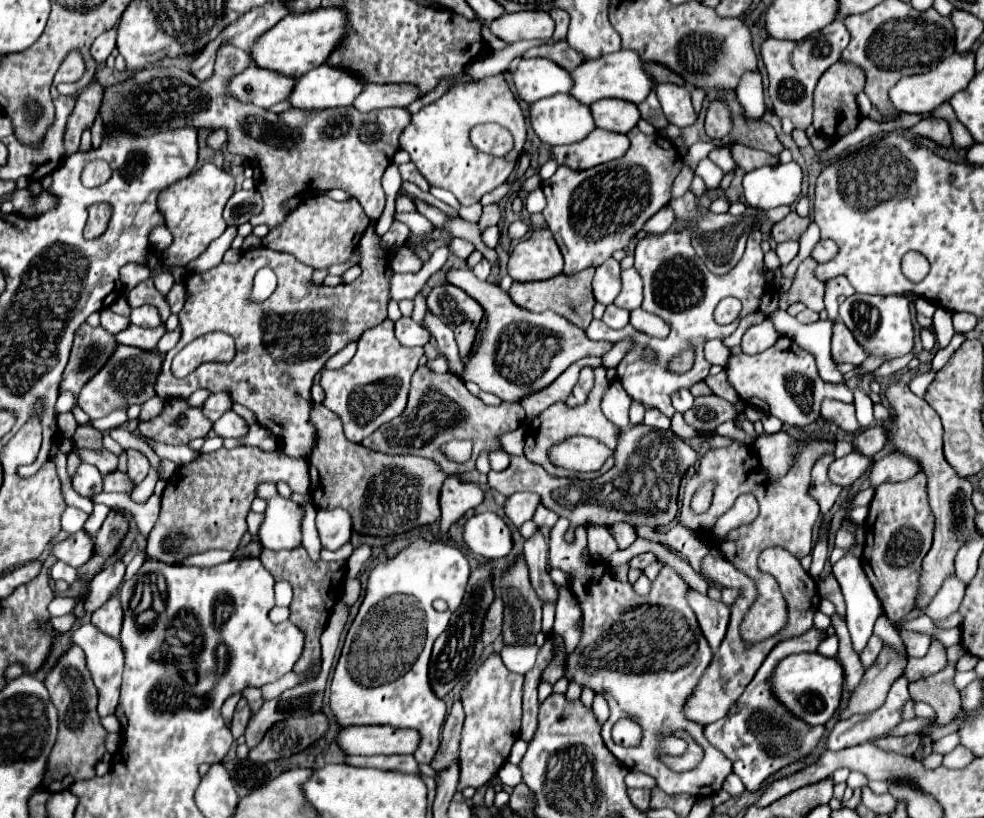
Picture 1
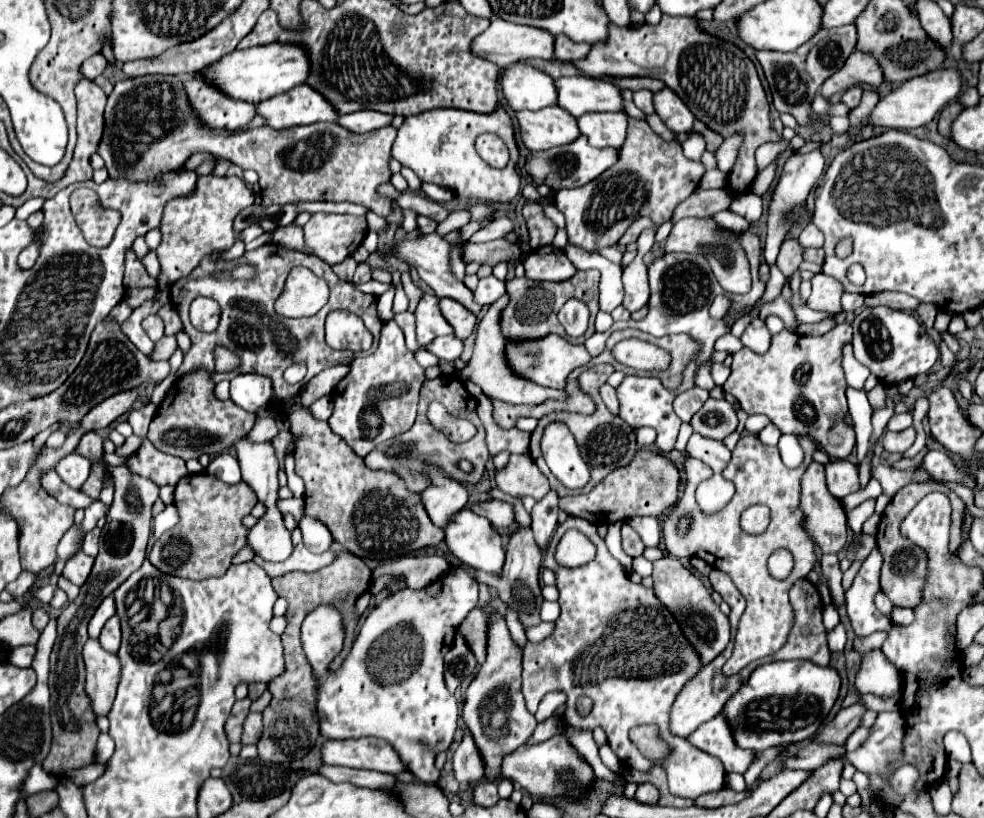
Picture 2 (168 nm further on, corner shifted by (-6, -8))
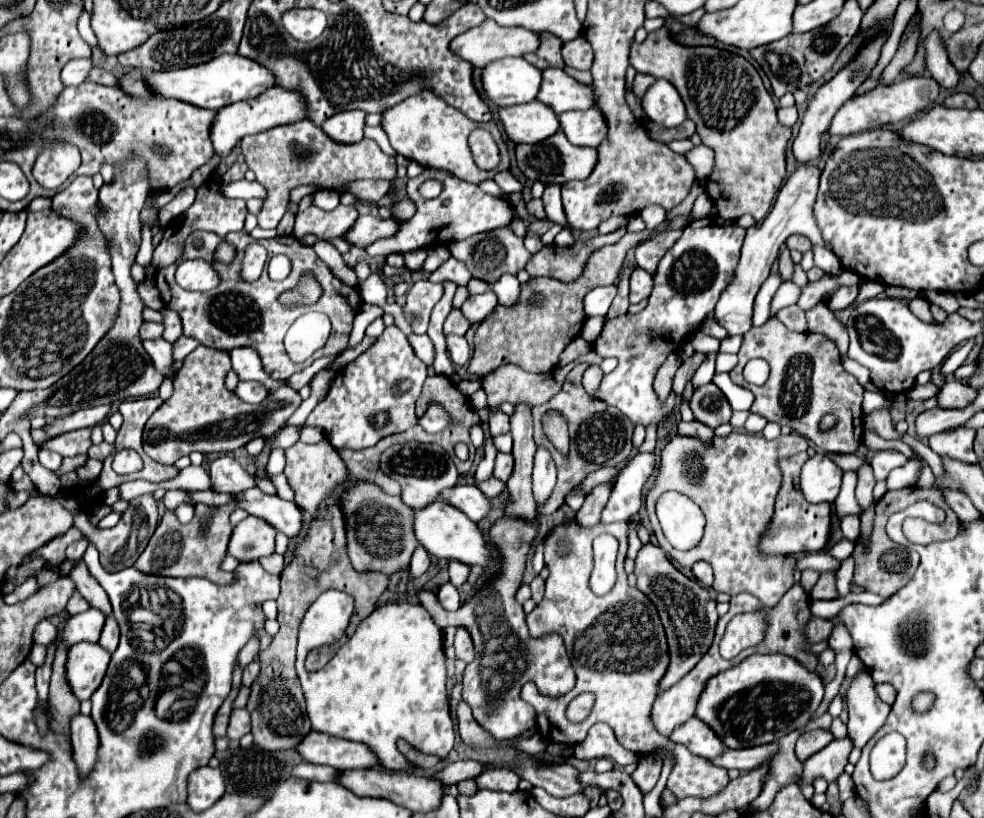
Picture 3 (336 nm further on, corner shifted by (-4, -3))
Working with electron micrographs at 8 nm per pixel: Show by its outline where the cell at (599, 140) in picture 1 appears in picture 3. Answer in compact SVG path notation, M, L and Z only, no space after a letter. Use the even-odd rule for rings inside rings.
M563 131L551 135L549 139L535 143L535 145L517 145L517 167L527 179L549 183L567 183L573 179L587 179L597 163L597 151L587 147L575 147L567 143L567 137L563 137Z

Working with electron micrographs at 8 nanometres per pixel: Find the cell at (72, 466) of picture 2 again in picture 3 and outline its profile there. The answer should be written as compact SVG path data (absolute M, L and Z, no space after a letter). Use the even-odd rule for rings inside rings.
M39 449L39 463L51 471L57 471L61 467L61 455L55 455L55 451L47 451L47 449Z

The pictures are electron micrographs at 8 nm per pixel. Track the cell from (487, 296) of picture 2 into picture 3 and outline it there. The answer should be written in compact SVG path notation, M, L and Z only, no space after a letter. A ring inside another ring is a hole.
M487 291L483 295L469 297L463 303L461 311L463 311L465 319L469 321L469 325L479 325L479 323L483 323L493 313L495 307L497 307L497 295L493 291Z

